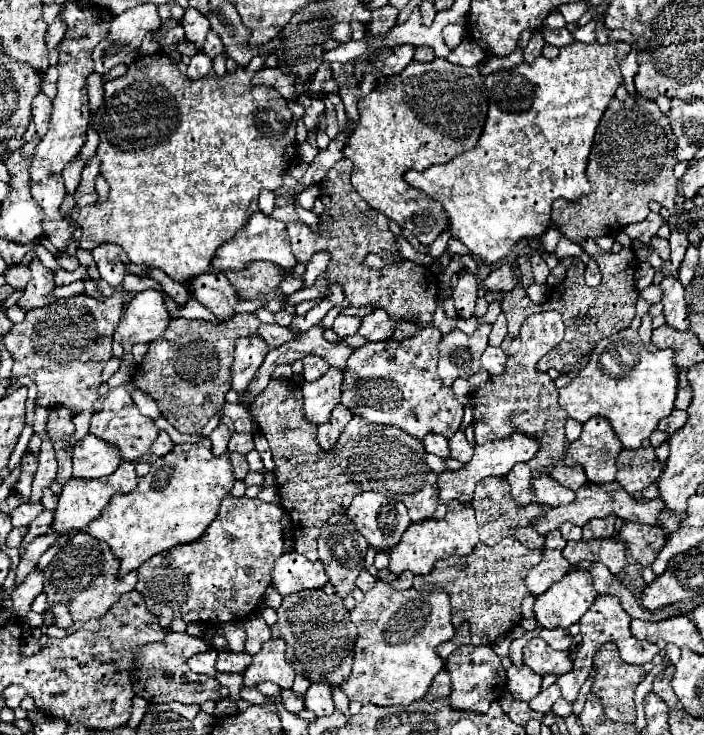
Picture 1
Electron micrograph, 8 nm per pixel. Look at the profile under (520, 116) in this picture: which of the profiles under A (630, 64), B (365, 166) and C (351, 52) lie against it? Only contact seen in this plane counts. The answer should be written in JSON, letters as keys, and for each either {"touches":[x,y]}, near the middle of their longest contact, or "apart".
{"A":{"touches":[619,66]},"B":{"touches":[448,161]},"C":"apart"}

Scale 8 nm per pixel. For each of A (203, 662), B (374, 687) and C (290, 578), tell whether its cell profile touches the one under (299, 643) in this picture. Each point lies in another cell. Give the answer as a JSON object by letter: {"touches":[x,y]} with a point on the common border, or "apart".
{"A":"apart","B":{"touches":[353,648]},"C":{"touches":[303,590]}}

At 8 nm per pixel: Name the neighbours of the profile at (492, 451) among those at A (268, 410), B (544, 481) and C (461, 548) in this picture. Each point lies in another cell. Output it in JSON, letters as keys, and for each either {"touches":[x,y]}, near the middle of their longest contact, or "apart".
{"A":{"touches":[438,496]},"B":"apart","C":{"touches":[446,507]}}

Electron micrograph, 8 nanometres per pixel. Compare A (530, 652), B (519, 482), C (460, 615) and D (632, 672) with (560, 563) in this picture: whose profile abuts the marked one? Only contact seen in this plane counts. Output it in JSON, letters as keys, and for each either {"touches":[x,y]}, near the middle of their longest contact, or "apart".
{"A":"apart","B":"apart","C":{"touches":[527,572]},"D":"apart"}

